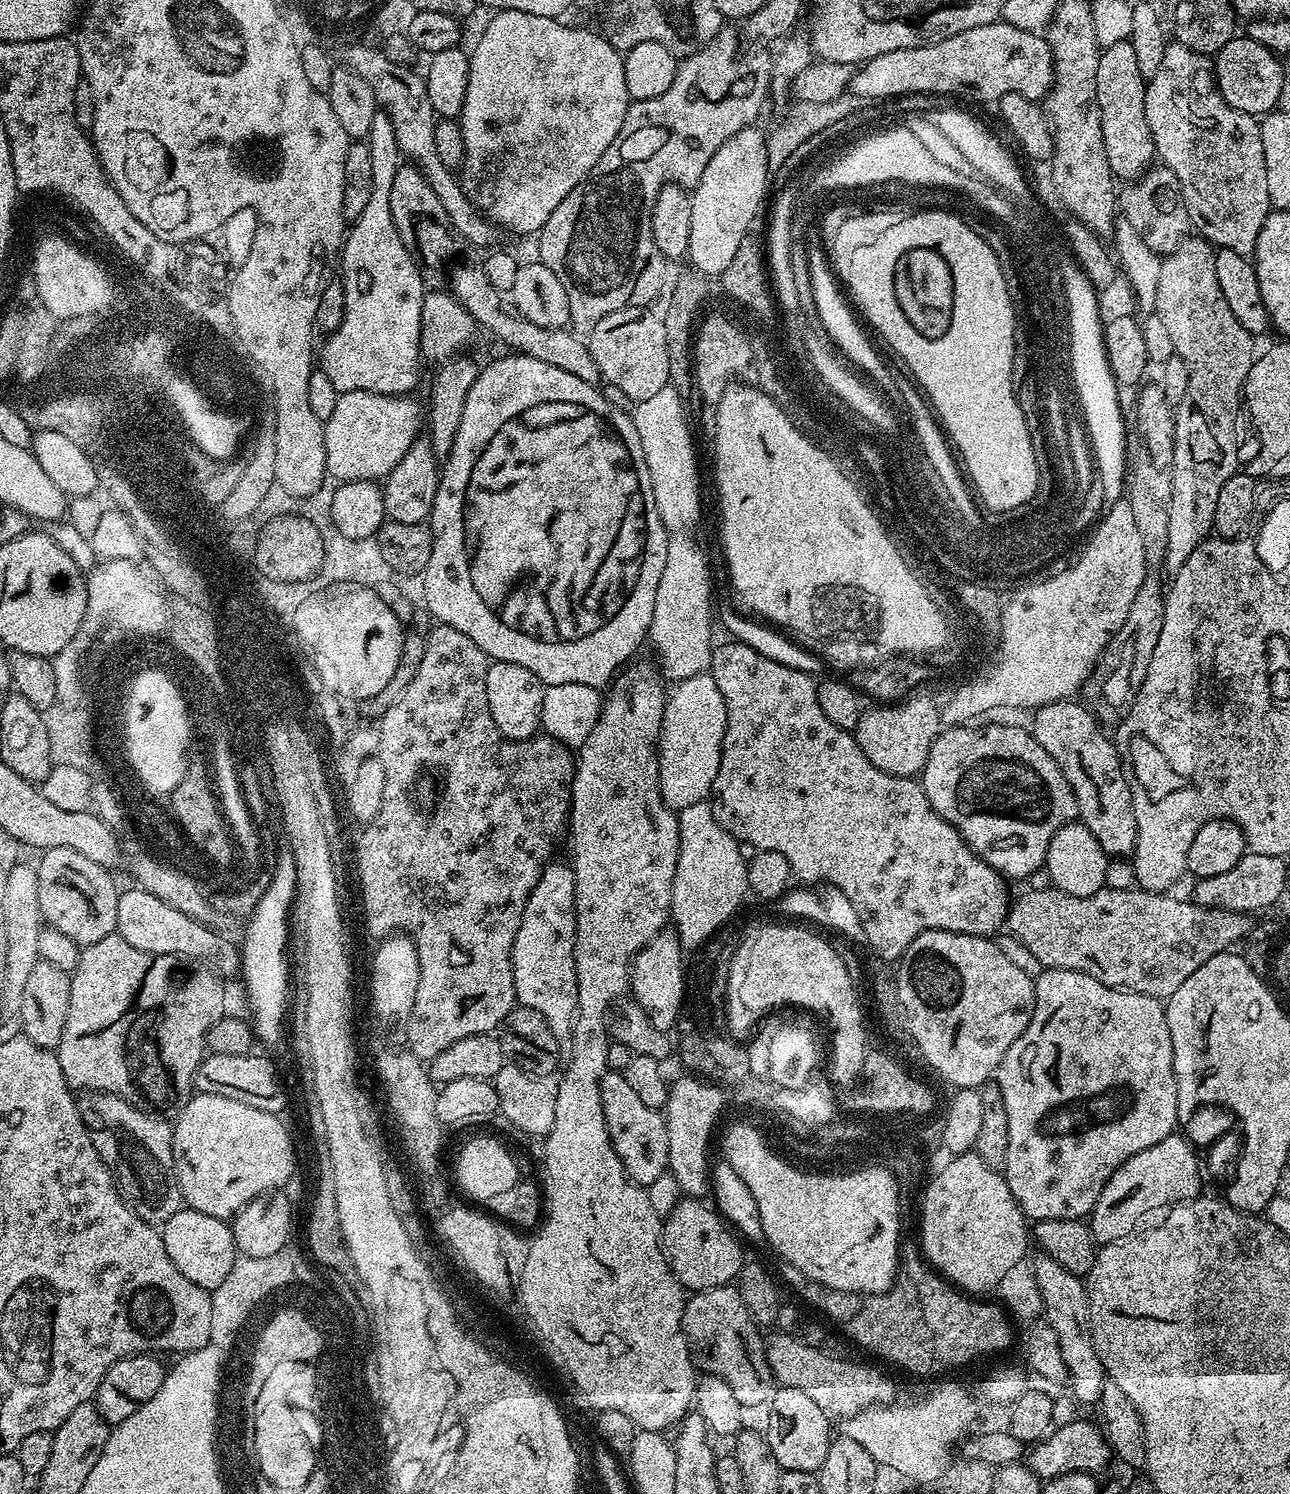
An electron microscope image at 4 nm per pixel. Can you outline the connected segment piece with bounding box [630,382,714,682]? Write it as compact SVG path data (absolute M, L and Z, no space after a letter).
M670 382L651 398L636 401L636 408L630 414L638 430L638 442L642 442L642 454L646 454L646 470L650 470L650 482L654 486L654 506L658 506L658 514L668 531L666 567L662 569L662 582L658 582L650 645L656 651L655 659L663 675L672 682L703 673L712 663L714 647L712 576L703 550L692 537L700 520L700 468L696 465L696 448L692 445L684 400L676 385Z

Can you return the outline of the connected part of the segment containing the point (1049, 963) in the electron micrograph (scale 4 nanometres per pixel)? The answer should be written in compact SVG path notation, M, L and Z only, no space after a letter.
M1045 886L1045 888L1036 888L1033 892L1028 892L1025 896L1020 896L1011 901L1008 909L1008 918L1006 921L1007 931L1012 931L1014 935L1020 939L1020 944L1040 963L1041 969L1057 968L1058 970L1074 970L1082 974L1090 974L1090 978L1098 978L1098 982L1102 982L1111 988L1118 988L1121 992L1137 992L1138 994L1146 994L1157 998L1167 998L1174 994L1174 990L1178 990L1178 986L1182 986L1182 982L1186 982L1190 978L1190 974L1194 974L1198 970L1198 966L1202 966L1214 954L1219 952L1227 952L1233 946L1245 939L1251 933L1254 924L1245 913L1231 912L1230 910L1218 910L1217 908L1203 908L1197 904L1193 904L1191 899L1184 898L1179 900L1178 897L1172 896L1176 894L1165 894L1163 892L1146 892L1143 888L1137 886L1135 888L1127 888L1126 890L1114 890L1113 888L1099 888L1094 894L1089 896L1071 896L1065 892L1059 892L1054 887Z

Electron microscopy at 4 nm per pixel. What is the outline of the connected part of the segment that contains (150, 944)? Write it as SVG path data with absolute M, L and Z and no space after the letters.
M131 886L124 888L118 898L118 922L116 932L134 950L146 950L155 956L193 956L196 960L201 960L200 964L207 966L217 976L227 978L234 977L241 971L240 969L240 949L234 943L231 944L224 936L219 936L215 932L215 927L200 923L194 918L186 918L182 910L174 910L174 906L166 906L162 898L154 898L144 888Z

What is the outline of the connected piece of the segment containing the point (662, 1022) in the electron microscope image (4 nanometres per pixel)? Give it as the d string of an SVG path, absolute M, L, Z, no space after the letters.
M665 930L658 933L641 952L637 952L632 962L631 995L636 995L635 1003L649 1016L654 1026L665 1033L675 1029L680 1008L684 1005L686 956L684 960L683 955L685 956L685 953L675 931Z

